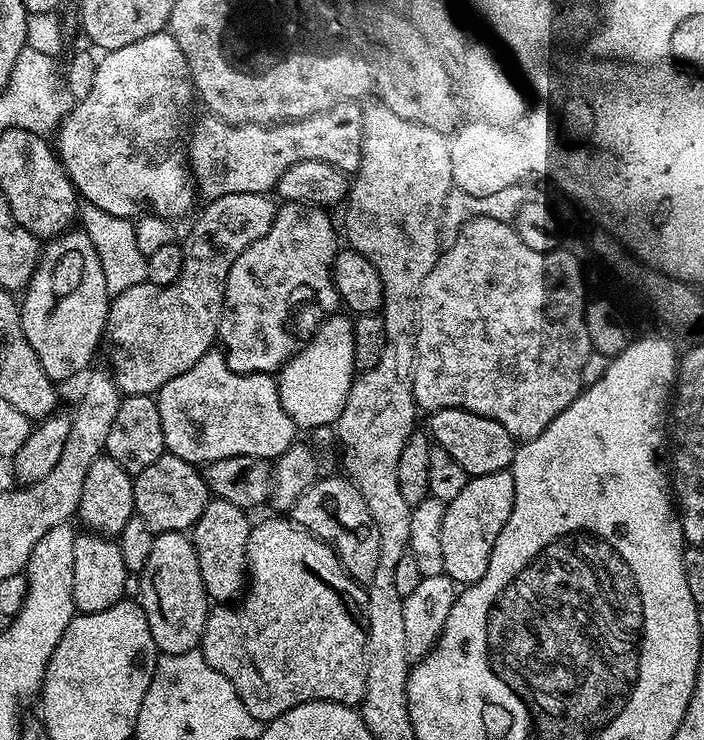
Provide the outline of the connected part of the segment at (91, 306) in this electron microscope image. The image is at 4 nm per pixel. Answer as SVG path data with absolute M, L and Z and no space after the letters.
M83 230L65 231L43 245L27 288L19 301L20 335L53 382L79 377L89 367L108 323L108 294L95 246Z

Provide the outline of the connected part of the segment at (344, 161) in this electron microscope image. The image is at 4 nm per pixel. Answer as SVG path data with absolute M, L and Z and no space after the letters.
M336 110L322 112L308 120L264 126L259 130L198 129L192 141L190 136L186 144L186 163L195 191L199 195L201 192L205 201L217 200L228 194L268 194L290 166L307 160L323 161L340 174L355 173L360 165L362 128L350 117L340 114Z

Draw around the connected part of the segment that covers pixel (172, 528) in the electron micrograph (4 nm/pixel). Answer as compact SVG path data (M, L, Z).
M171 454L160 456L154 464L146 466L146 470L135 473L132 488L134 514L146 522L153 534L187 533L198 522L210 499L203 475L193 465Z

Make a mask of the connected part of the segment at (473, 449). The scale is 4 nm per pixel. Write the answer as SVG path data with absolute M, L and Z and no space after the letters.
M443 408L427 417L427 435L435 447L446 450L469 478L511 469L518 444L506 428L485 416L461 408Z

